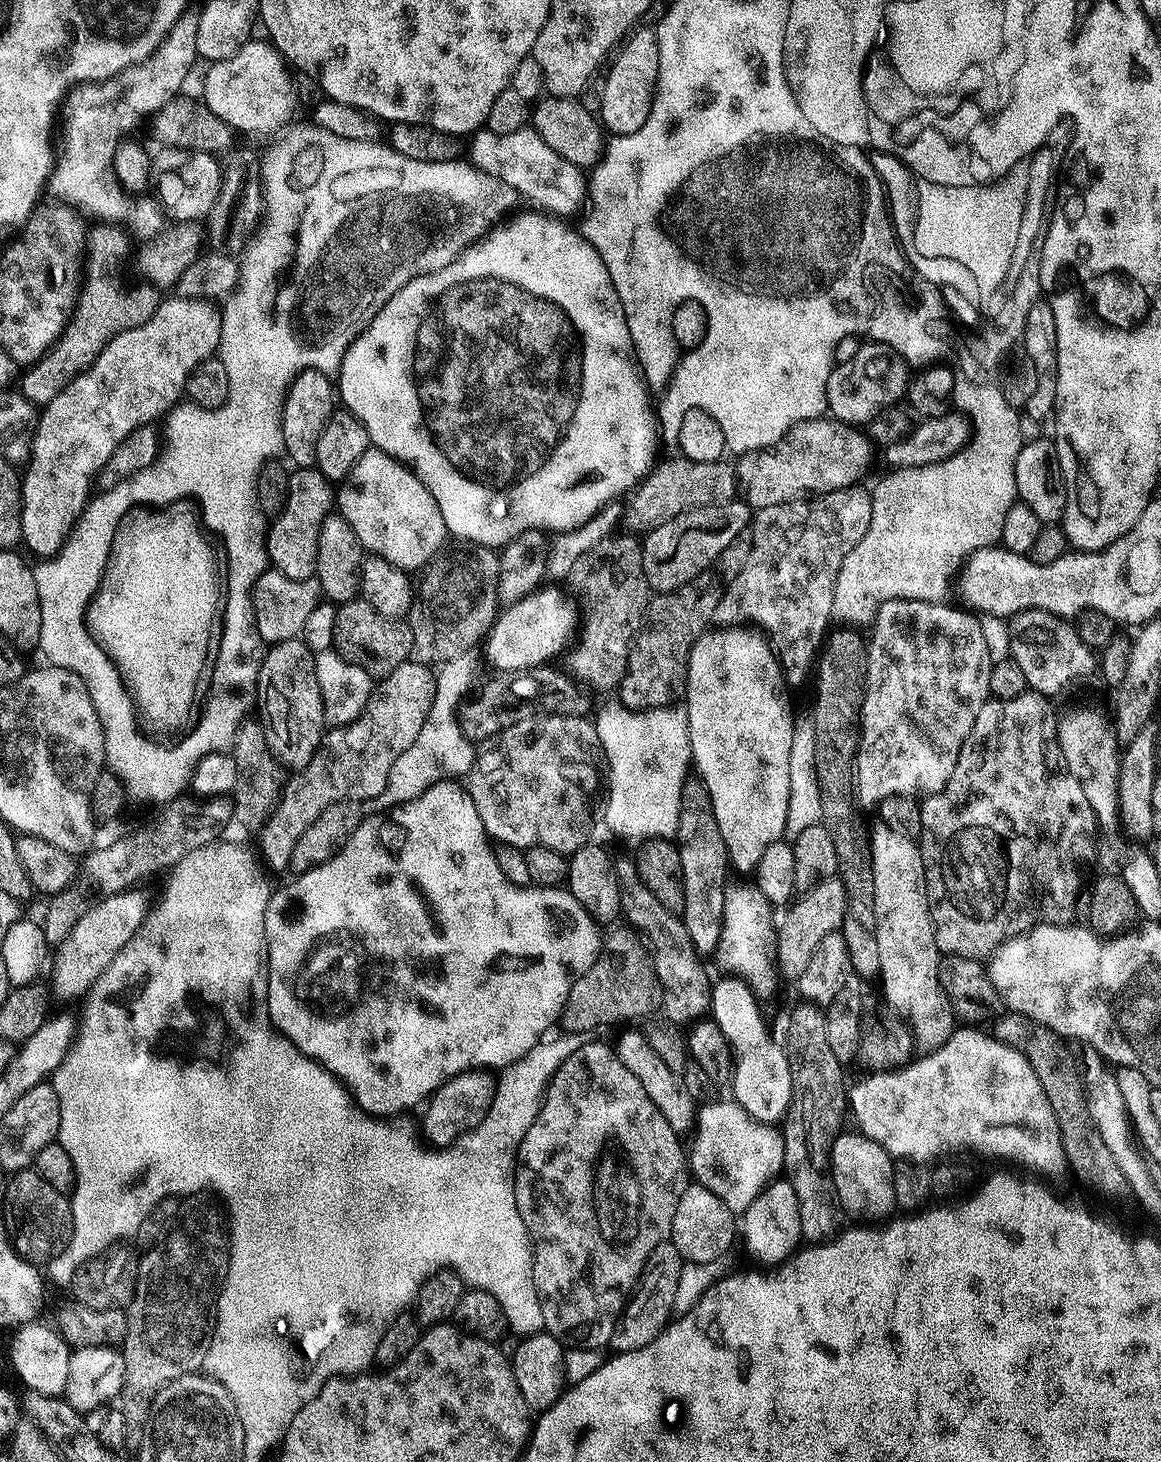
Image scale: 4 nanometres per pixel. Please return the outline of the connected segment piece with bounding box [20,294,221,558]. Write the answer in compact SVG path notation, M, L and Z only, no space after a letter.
M179 294L173 297L173 300L161 299L154 314L142 326L134 326L134 330L114 337L85 372L75 376L51 402L43 405L32 434L32 455L20 482L20 535L23 547L40 556L36 558L51 558L60 551L93 495L92 484L94 488L106 462L110 462L124 439L139 428L155 425L156 419L167 417L181 403L192 371L203 360L217 355L221 309L208 298Z

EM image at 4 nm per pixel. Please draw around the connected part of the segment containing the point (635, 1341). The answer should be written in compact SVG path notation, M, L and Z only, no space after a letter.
M670 1242L659 1244L654 1246L654 1250L650 1250L644 1272L624 1305L618 1334L612 1337L610 1348L613 1353L642 1350L642 1346L650 1346L650 1342L668 1327L674 1316L674 1294L678 1294L678 1278L685 1262Z

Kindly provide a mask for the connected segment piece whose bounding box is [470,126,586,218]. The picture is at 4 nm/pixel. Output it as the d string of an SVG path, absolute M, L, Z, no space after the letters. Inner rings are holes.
M525 126L514 134L494 134L480 130L471 137L472 160L471 167L485 177L500 180L503 187L533 200L537 209L564 218L567 212L572 212L586 196L586 176L574 162L566 162L560 154L554 154L546 142L536 133L535 128Z

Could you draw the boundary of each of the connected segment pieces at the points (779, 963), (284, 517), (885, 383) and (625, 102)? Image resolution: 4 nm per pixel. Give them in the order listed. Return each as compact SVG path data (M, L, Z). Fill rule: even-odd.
M839 875L828 876L819 880L813 888L807 889L804 896L795 901L787 909L784 921L779 921L774 932L774 964L779 975L785 976L788 982L794 982L806 970L811 955L818 947L818 942L831 932L837 931L846 914L846 886L840 881Z
M296 468L288 478L288 497L284 509L266 528L266 547L271 567L286 574L286 578L310 580L316 574L318 534L322 522L334 508L333 485L320 473L319 468Z
M861 343L860 349L851 359L833 367L826 382L828 412L845 426L867 425L900 402L908 388L908 371L910 368L905 360L885 344Z
M640 26L619 45L618 51L611 57L607 65L608 77L603 77L602 80L604 89L598 119L612 136L634 134L634 130L642 130L642 122L650 118L652 99L658 82L659 49L655 31L651 27Z

